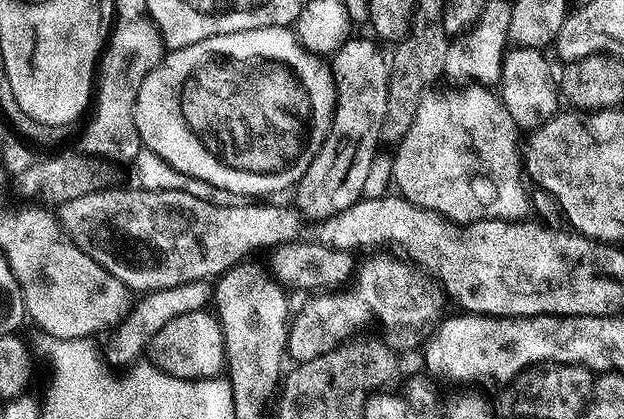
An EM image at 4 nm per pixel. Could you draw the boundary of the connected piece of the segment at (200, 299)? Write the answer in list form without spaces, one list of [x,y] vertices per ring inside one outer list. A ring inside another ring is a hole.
[[[205,280],[185,282],[181,286],[148,292],[142,298],[136,299],[127,315],[119,321],[117,327],[110,333],[112,336],[111,341],[107,344],[107,352],[105,348],[105,359],[108,365],[134,365],[142,357],[139,356],[142,352],[144,355],[145,349],[157,334],[157,330],[161,330],[161,326],[165,326],[165,322],[173,322],[173,318],[177,318],[181,314],[202,312],[212,303],[212,300],[212,285]]]

